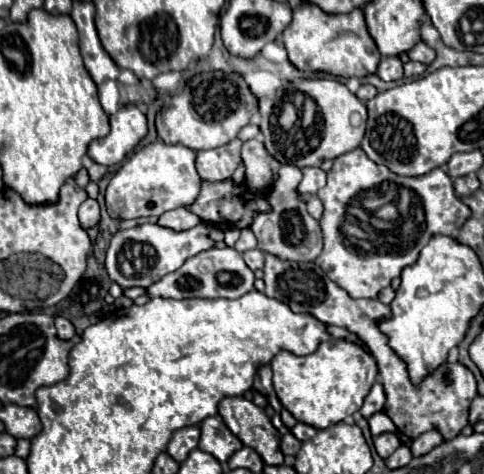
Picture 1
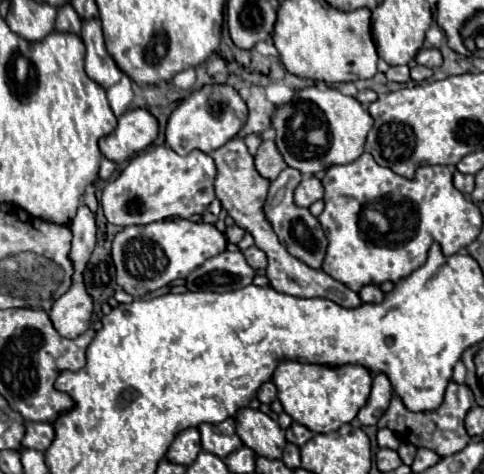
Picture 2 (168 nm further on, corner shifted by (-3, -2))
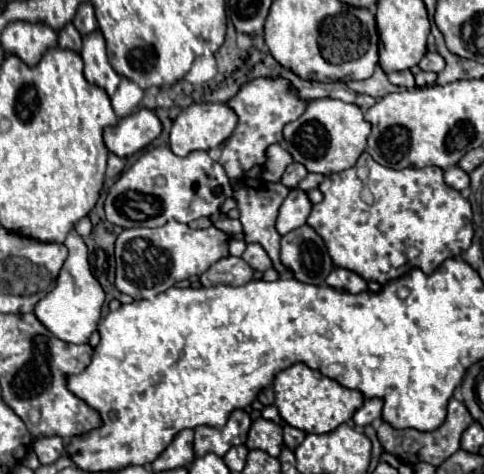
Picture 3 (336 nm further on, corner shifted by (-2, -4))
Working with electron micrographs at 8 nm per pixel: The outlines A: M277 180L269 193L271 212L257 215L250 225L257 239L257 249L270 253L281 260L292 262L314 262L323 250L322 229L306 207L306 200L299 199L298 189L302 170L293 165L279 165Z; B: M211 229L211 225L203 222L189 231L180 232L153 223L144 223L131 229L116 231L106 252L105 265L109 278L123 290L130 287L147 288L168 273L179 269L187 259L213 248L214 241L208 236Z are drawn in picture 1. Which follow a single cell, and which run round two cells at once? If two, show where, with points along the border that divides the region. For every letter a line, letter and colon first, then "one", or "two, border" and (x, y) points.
A: one
B: one

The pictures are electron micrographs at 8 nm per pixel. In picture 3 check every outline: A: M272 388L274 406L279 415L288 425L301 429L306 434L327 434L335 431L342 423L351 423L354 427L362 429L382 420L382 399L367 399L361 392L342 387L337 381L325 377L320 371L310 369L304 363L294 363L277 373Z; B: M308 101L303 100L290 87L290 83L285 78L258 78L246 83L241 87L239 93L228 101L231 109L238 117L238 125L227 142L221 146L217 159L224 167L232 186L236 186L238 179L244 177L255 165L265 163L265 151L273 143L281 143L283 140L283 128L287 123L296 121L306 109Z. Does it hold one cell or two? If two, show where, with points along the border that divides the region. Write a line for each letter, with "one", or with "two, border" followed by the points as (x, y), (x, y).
A: two, border (365, 397), (362, 404), (352, 415), (351, 422)
B: one

